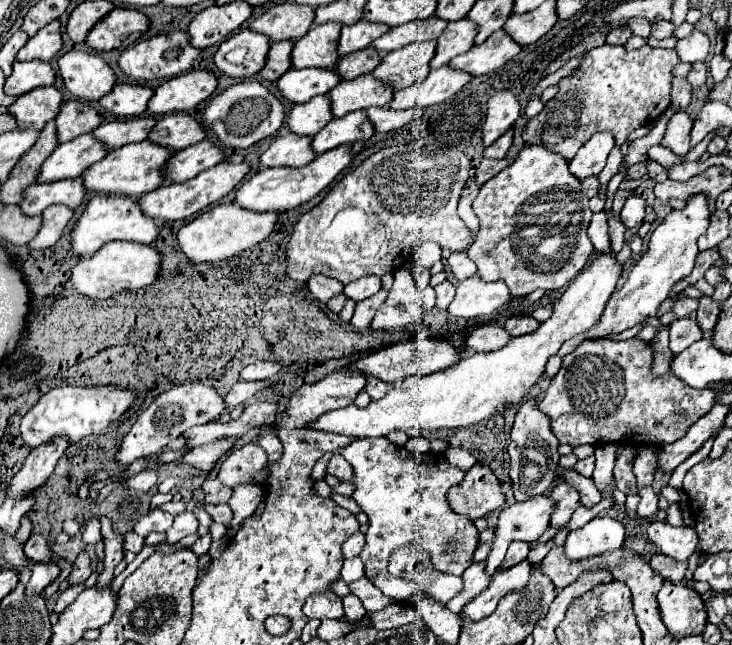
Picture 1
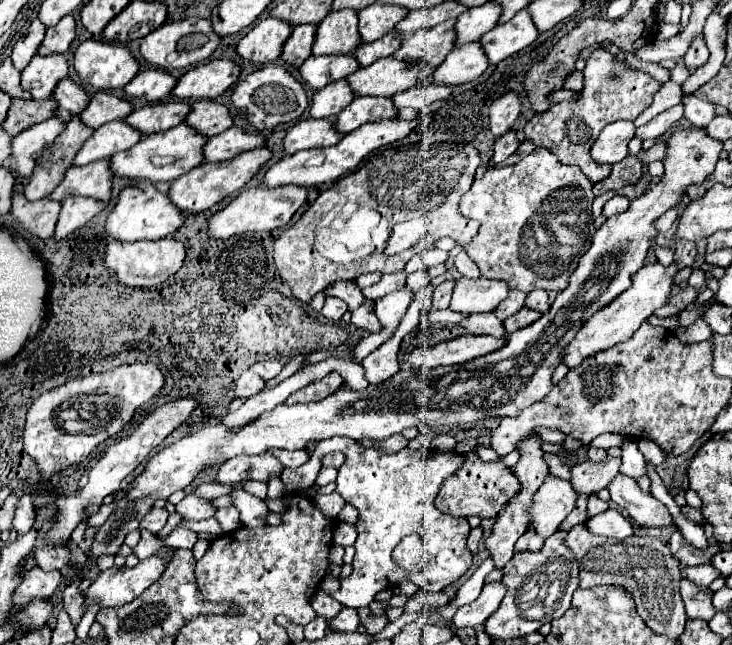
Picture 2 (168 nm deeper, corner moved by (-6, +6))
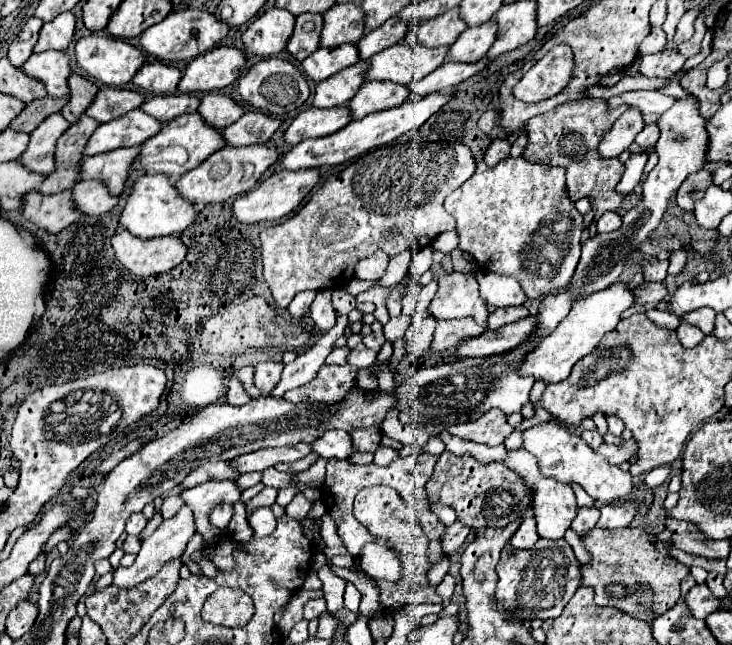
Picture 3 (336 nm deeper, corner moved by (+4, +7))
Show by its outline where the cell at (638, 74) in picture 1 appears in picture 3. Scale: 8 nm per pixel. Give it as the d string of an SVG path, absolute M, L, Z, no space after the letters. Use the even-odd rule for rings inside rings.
M604 99L594 101L572 101L558 105L556 109L542 113L530 119L524 127L528 135L528 145L524 149L524 159L532 163L550 163L566 167L566 183L570 197L574 201L582 197L590 197L592 205L596 207L596 219L606 211L616 211L620 207L620 199L624 195L616 193L614 187L624 173L624 165L618 159L602 159L598 155L598 143L602 135L612 127L612 123L628 111L630 105L620 105L618 109L608 107Z

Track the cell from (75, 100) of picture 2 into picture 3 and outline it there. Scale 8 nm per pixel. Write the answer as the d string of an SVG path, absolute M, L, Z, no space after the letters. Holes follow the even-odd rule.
M70 75L68 87L70 87L70 99L62 107L60 113L64 115L64 119L74 123L86 111L86 107L92 103L92 99L98 93L98 87L92 81L84 79L84 77L78 77L78 75Z

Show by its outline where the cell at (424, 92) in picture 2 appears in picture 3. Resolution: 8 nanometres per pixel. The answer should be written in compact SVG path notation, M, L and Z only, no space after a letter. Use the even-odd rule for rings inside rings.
M482 59L478 63L444 63L424 79L410 85L412 97L426 97L430 93L444 93L450 87L462 83L464 79L476 75L480 69L484 69L488 59Z

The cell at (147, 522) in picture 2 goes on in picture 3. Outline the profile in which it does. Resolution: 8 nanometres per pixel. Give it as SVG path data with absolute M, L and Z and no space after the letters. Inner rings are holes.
M132 513L130 519L126 521L126 533L128 535L140 535L144 531L146 523L148 523L148 519L144 513Z

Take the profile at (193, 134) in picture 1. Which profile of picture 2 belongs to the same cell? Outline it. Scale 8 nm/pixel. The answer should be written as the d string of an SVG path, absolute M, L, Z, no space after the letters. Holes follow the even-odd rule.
M198 100L192 104L192 112L186 118L186 124L210 138L228 130L234 124L234 120L226 106L212 100Z

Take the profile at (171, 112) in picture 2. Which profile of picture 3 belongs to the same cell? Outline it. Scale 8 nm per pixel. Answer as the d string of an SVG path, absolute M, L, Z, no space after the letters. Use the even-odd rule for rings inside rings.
M158 95L158 97L148 97L140 105L140 111L152 115L160 123L168 123L178 115L196 113L198 103L200 99L194 95Z

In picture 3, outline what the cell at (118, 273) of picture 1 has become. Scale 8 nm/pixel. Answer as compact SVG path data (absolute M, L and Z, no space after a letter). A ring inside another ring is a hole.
M118 231L112 237L112 247L116 259L138 277L170 271L186 257L186 245L176 235L142 241L128 231Z

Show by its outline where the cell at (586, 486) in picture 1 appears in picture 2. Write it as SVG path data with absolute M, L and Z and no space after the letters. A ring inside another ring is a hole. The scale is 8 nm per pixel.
M590 496L590 498L588 498L588 516L590 516L590 518L596 516L596 514L600 514L600 512L604 512L604 510L608 510L608 508L610 508L608 502L600 500L598 496Z

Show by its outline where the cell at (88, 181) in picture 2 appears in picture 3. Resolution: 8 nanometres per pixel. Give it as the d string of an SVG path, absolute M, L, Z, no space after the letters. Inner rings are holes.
M124 147L124 149L116 149L116 151L92 155L92 157L82 157L78 167L80 181L100 179L108 187L110 195L120 195L126 175L130 171L130 165L138 153L140 153L140 147Z

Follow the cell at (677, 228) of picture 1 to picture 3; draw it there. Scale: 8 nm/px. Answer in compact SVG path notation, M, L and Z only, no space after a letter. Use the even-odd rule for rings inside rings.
M620 281L604 291L592 293L588 299L576 301L572 305L570 315L548 337L544 337L532 353L528 353L528 357L520 369L520 375L532 375L546 383L558 383L558 381L566 379L570 375L574 363L578 359L586 357L588 353L592 353L598 347L598 343L602 341L602 337L616 329L616 325L622 319L620 315L634 303L636 303L634 287L624 285Z

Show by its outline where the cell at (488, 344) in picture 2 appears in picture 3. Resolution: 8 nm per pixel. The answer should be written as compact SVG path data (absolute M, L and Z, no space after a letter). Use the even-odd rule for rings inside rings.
M528 317L516 323L504 325L498 331L488 329L486 333L464 341L456 349L456 357L464 359L464 357L488 357L496 353L506 353L518 347L520 343L528 341L534 335L534 329L536 329L536 317Z

